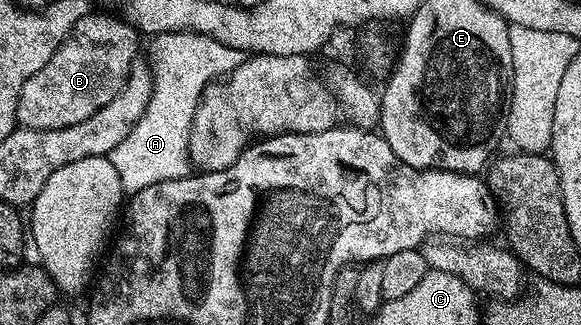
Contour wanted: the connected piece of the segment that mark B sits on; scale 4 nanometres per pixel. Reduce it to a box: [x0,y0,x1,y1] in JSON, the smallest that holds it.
[17,17,139,129]

